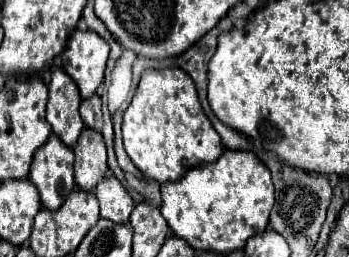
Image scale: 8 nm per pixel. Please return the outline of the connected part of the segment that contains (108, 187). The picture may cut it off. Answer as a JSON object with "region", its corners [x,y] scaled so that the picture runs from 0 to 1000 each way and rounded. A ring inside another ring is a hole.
{"region":[[[324,681],[284,704],[272,728],[272,759],[289,805],[289,844],[318,852],[330,868],[364,868],[381,821],[381,774],[347,720],[347,704]]]}

